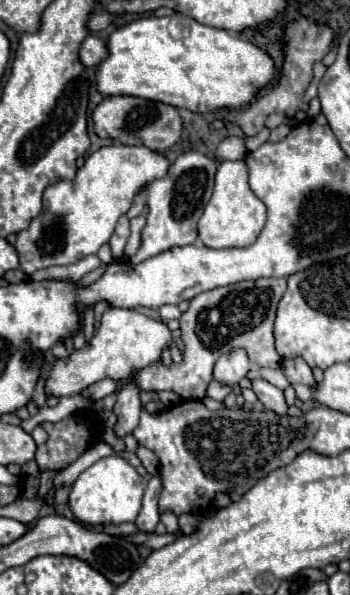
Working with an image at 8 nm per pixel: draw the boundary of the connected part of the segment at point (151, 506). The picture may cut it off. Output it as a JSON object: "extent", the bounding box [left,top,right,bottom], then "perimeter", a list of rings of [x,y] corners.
{"extent":[135,475,161,531],"perimeter":[[[155,475],[151,477],[147,489],[145,489],[145,497],[143,497],[143,509],[135,521],[135,525],[141,531],[153,531],[155,525],[159,523],[159,509],[157,509],[157,501],[159,501],[159,493],[161,493],[161,477]]]}

